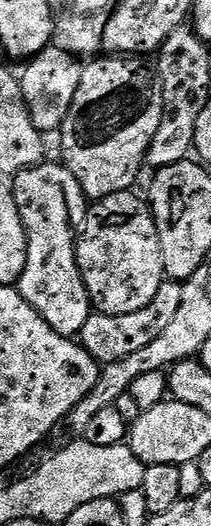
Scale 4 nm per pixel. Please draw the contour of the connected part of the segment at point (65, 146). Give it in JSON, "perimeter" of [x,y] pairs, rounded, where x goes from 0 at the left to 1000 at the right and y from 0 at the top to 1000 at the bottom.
{"perimeter":[[[483,103],[469,114],[412,120],[379,141],[379,171],[360,171],[360,186],[341,186],[341,202],[284,245],[284,304],[341,338],[379,346],[412,382],[460,384],[531,369],[621,363],[692,312],[720,262],[739,262],[739,247],[758,247],[758,232],[777,224],[768,154],[744,135],[716,124],[706,129],[673,114],[687,112],[621,110],[597,103]]]}

